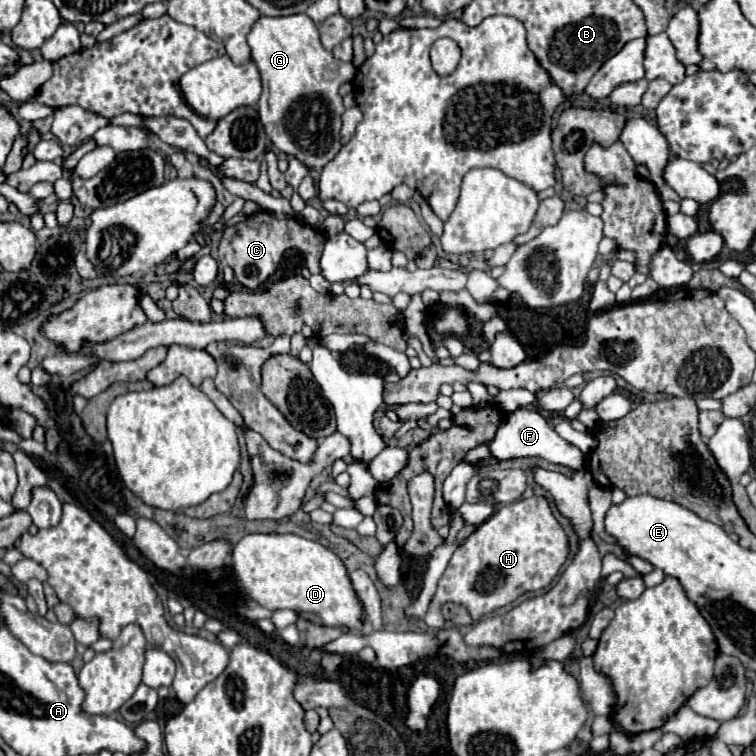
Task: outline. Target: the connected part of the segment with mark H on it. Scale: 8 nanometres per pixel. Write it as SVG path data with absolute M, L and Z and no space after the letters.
M545 496L517 500L513 504L501 506L459 544L439 580L433 604L463 604L471 618L479 620L481 616L511 604L525 592L547 588L557 576L559 568L565 564L567 556L569 538L553 516L549 500Z

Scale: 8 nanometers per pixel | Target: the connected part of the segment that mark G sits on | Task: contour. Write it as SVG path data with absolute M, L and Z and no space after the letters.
M307 14L283 18L261 16L247 40L263 82L259 116L269 140L287 156L297 156L307 168L323 170L341 150L339 128L345 108L339 86L355 76L353 64L333 58L321 46L317 26Z

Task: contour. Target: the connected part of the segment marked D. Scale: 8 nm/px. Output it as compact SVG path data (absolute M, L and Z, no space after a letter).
M247 534L235 544L231 560L241 586L261 606L269 610L289 608L305 620L311 618L311 622L331 628L363 630L363 606L353 590L347 568L323 544L297 534Z

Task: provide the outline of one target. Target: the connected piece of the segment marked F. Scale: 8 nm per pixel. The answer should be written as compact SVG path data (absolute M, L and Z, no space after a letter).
M515 410L511 416L507 416L501 422L493 440L489 442L489 454L499 462L515 460L515 458L543 458L543 460L553 462L553 464L563 464L571 470L583 470L585 468L585 454L577 446L565 442L553 430L553 426L541 418L541 414L529 412L529 410Z

